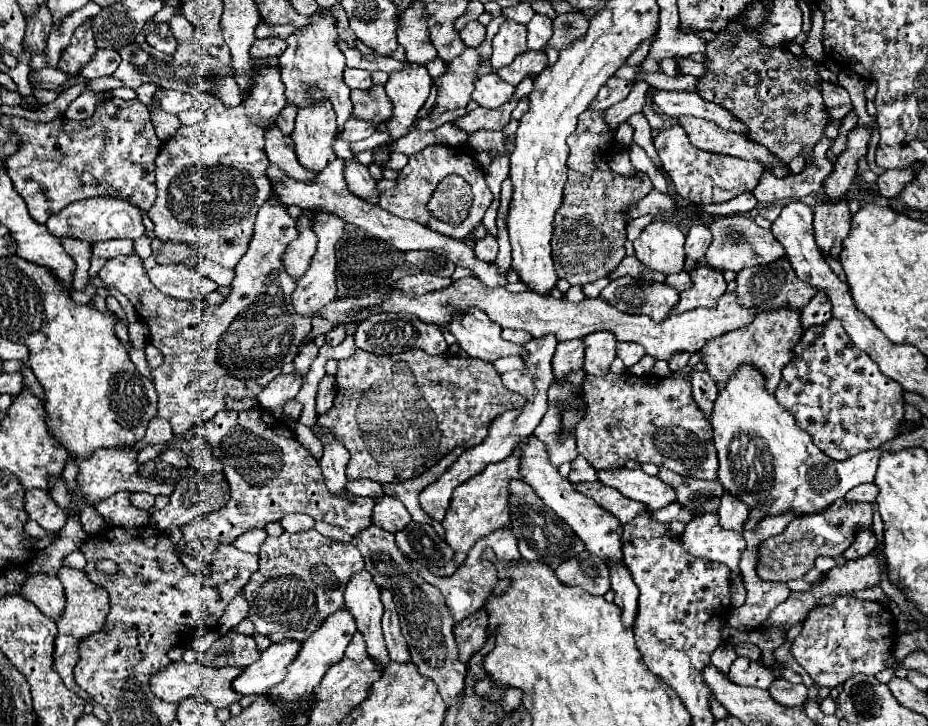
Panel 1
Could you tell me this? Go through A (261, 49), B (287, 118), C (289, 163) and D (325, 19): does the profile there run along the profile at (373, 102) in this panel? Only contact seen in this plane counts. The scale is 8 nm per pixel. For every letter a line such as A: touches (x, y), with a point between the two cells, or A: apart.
A: apart
B: apart
C: apart
D: touches (350, 102)

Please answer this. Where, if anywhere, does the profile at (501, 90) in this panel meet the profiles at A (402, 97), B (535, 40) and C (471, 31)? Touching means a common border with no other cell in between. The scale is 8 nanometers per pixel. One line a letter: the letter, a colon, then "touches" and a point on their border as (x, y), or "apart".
A: apart
B: apart
C: apart

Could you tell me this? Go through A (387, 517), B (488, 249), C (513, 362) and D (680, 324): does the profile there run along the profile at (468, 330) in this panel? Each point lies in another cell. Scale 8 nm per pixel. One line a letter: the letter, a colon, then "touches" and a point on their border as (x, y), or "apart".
A: apart
B: apart
C: touches (508, 355)
D: touches (478, 309)

